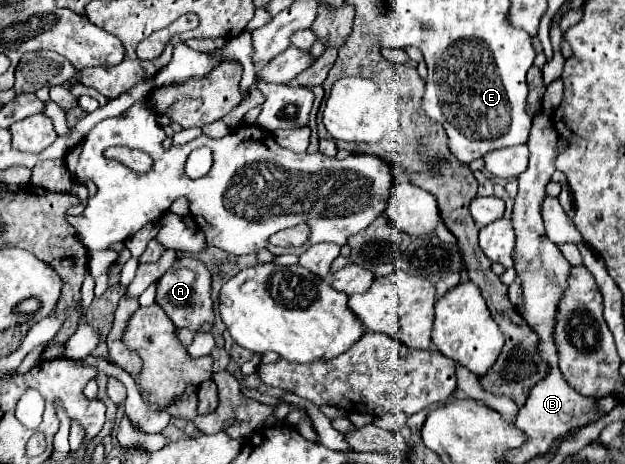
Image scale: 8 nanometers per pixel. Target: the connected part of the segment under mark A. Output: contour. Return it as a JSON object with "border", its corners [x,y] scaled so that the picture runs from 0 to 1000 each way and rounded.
{"border":[[[293,554],[293,558],[286,558],[280,584],[274,575],[251,606],[251,653],[261,662],[267,683],[280,696],[280,705],[318,713],[318,705],[325,696],[344,692],[341,644],[338,644],[338,610],[341,610],[338,588],[334,588],[334,580],[322,563],[306,558],[306,554]]]}

